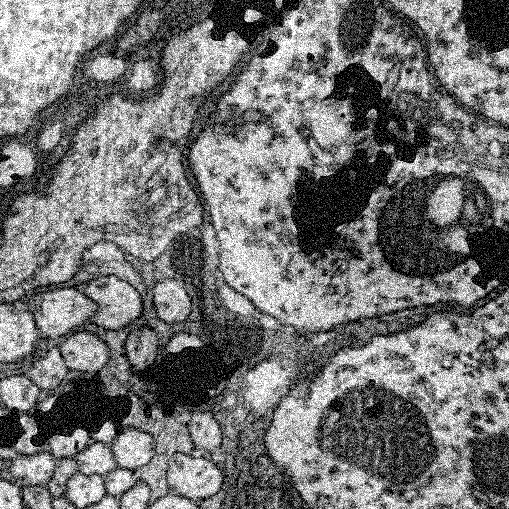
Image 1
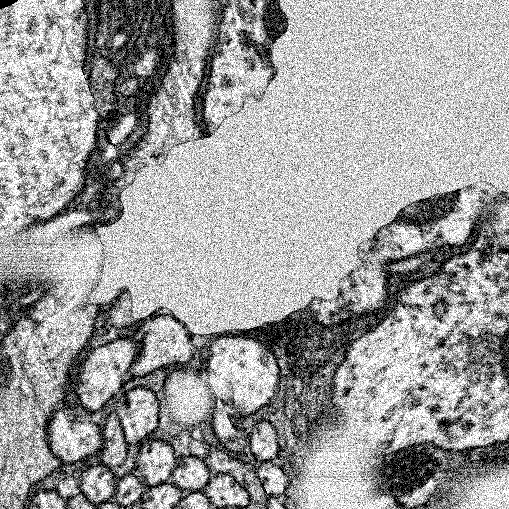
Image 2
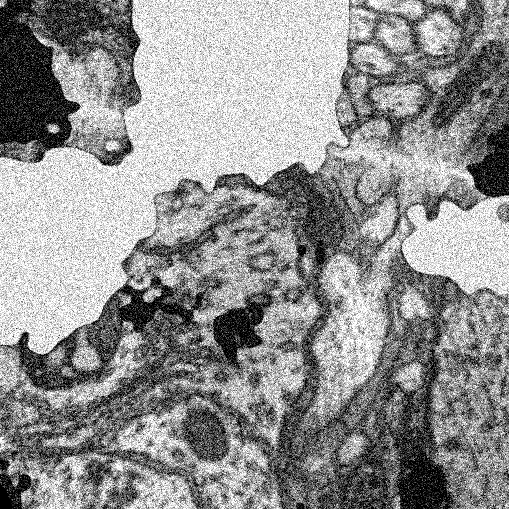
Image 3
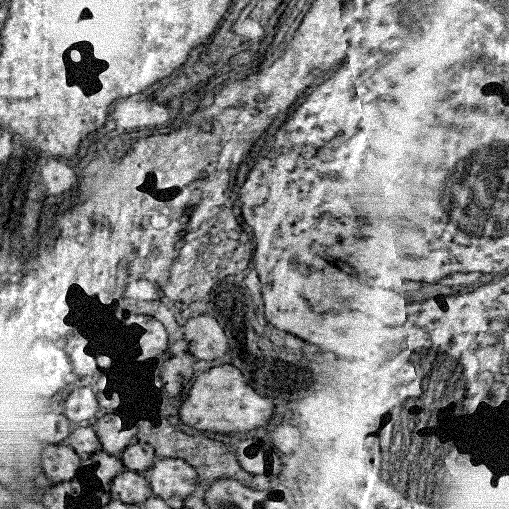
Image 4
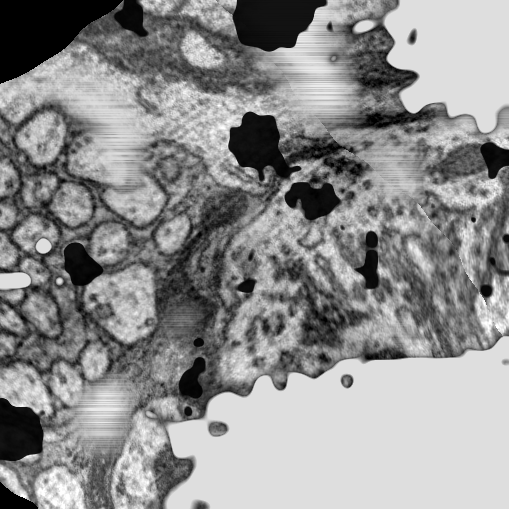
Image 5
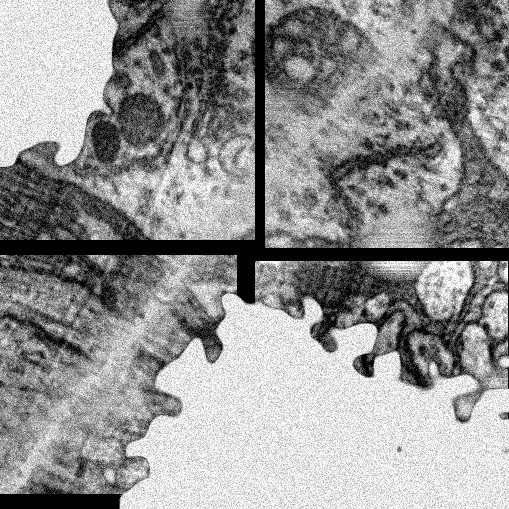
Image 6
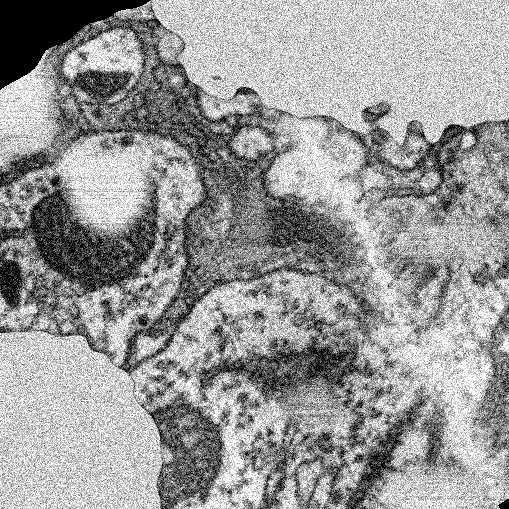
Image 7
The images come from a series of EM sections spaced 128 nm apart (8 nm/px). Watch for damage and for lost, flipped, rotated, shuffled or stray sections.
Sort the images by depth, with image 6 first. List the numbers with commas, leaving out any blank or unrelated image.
6, 3, 2, 5, 1, 4, 7

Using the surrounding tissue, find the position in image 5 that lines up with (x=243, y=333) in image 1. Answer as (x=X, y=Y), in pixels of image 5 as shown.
(x=199, y=301)

